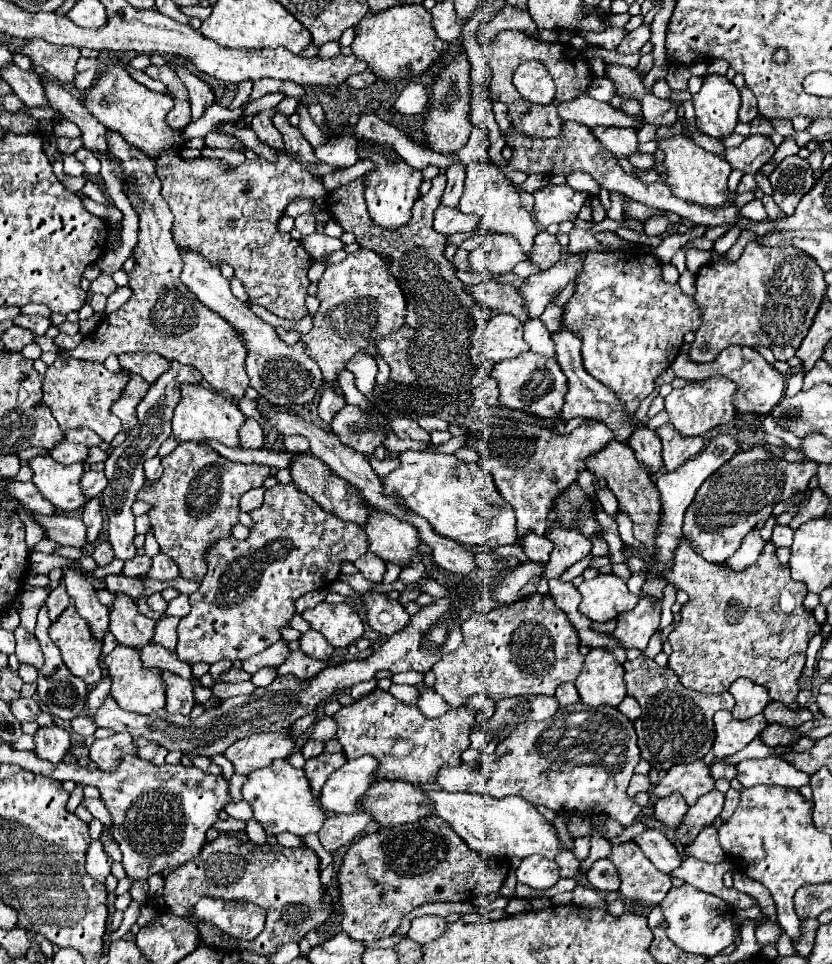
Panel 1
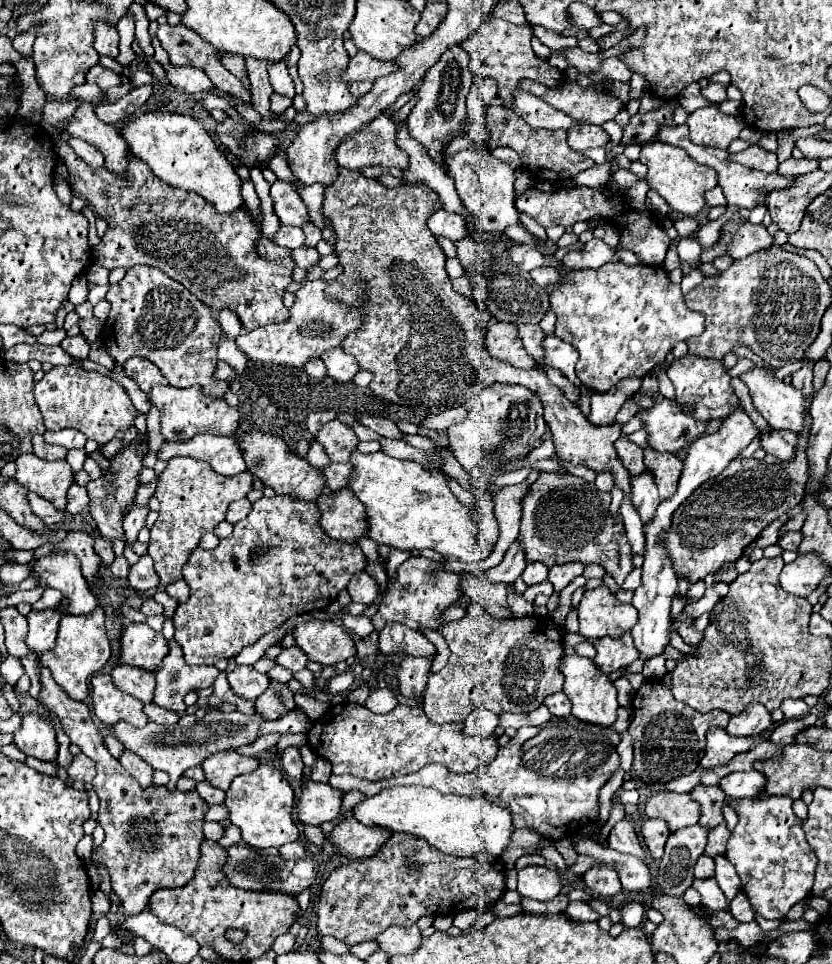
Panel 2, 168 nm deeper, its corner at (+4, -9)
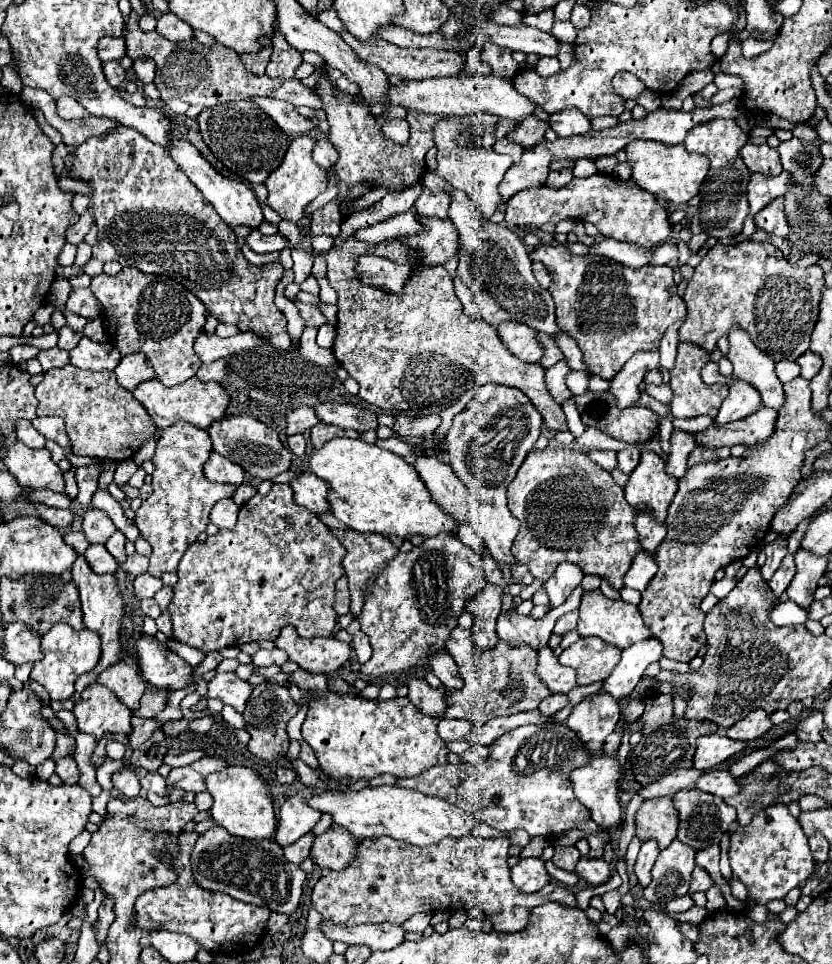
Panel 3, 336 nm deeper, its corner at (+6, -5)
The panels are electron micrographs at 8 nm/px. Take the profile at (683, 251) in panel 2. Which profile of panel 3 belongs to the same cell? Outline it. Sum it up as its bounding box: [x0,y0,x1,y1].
[684,120,750,238]

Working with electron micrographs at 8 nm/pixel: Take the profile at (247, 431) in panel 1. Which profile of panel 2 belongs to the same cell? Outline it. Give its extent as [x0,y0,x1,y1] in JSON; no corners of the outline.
[158,434,246,476]

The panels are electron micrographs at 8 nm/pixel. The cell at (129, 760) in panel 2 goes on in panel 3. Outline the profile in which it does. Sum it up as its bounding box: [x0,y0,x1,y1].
[112,768,140,798]

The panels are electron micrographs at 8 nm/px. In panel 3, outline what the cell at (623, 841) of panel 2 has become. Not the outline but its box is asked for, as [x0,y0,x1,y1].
[572,754,622,830]

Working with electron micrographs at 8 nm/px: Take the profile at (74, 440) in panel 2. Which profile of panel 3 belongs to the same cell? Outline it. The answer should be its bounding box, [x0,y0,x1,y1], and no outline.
[32,418,70,450]

